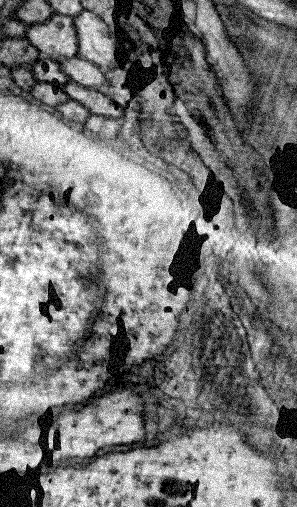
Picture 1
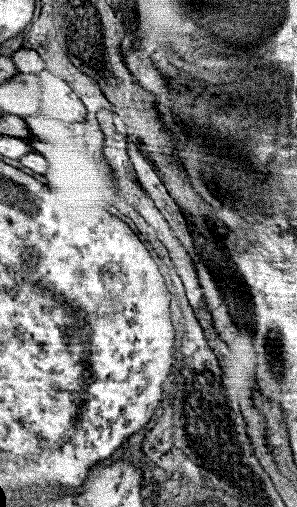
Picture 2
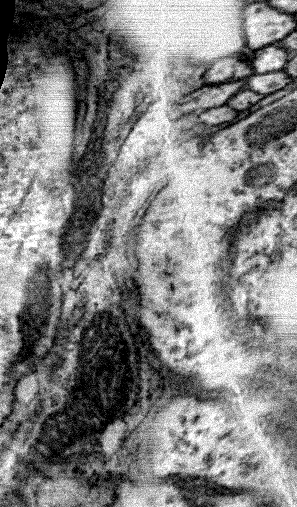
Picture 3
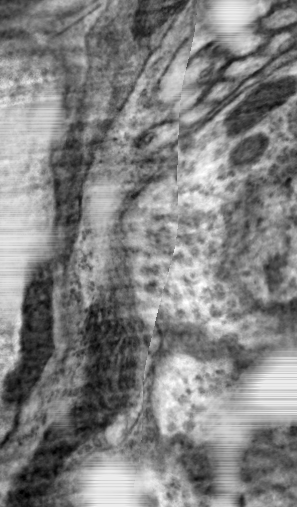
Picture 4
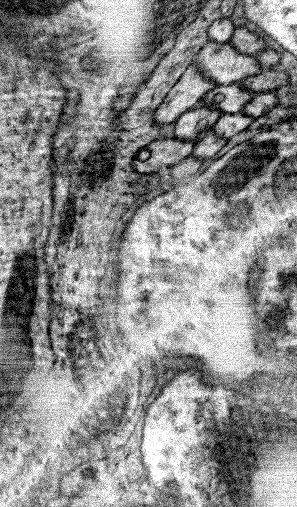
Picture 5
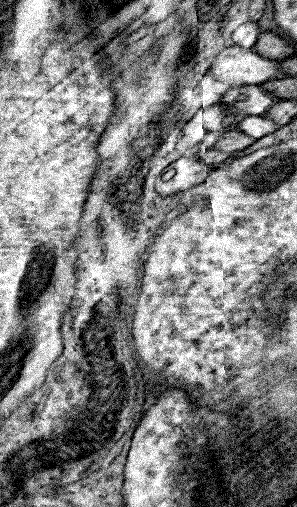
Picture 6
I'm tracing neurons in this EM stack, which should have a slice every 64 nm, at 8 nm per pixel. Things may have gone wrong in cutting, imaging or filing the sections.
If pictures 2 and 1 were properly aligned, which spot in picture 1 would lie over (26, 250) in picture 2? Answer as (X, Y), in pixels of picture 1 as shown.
(47, 176)

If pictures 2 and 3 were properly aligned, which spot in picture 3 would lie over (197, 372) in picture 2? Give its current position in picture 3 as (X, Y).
(105, 324)

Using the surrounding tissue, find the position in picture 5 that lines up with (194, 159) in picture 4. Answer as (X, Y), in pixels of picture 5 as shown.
(185, 212)

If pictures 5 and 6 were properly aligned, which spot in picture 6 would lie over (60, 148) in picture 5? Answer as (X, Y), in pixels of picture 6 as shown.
(100, 162)

